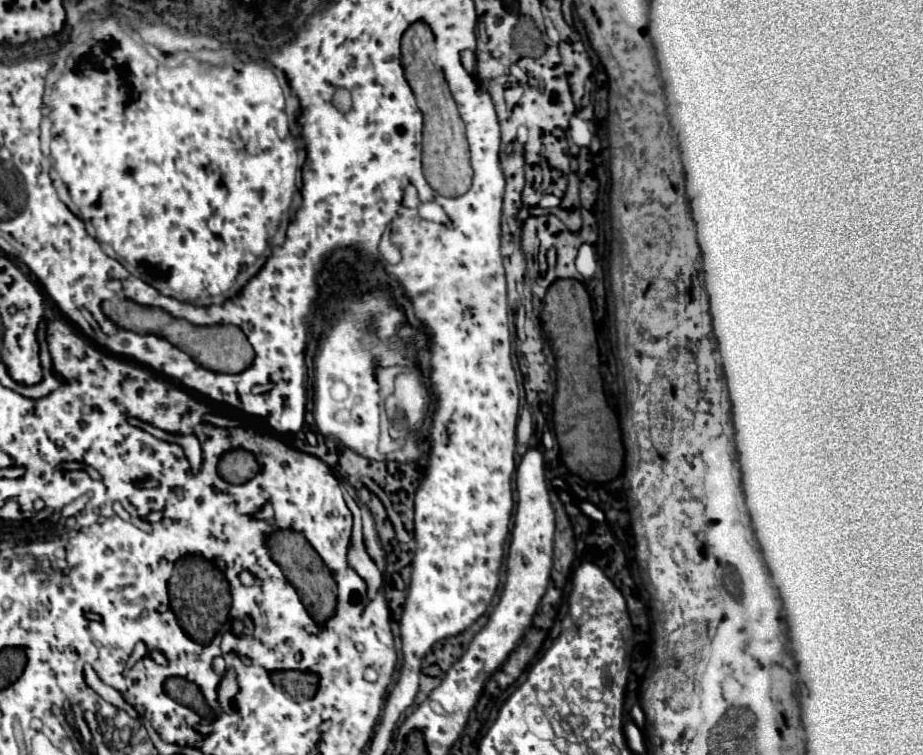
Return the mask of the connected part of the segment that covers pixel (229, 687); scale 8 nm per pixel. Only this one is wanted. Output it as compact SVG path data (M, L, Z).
M229 669L225 673L218 686L218 702L221 706L222 713L232 713L233 708L231 706L231 701L234 696L239 692L240 688L237 682L236 674L234 669Z

